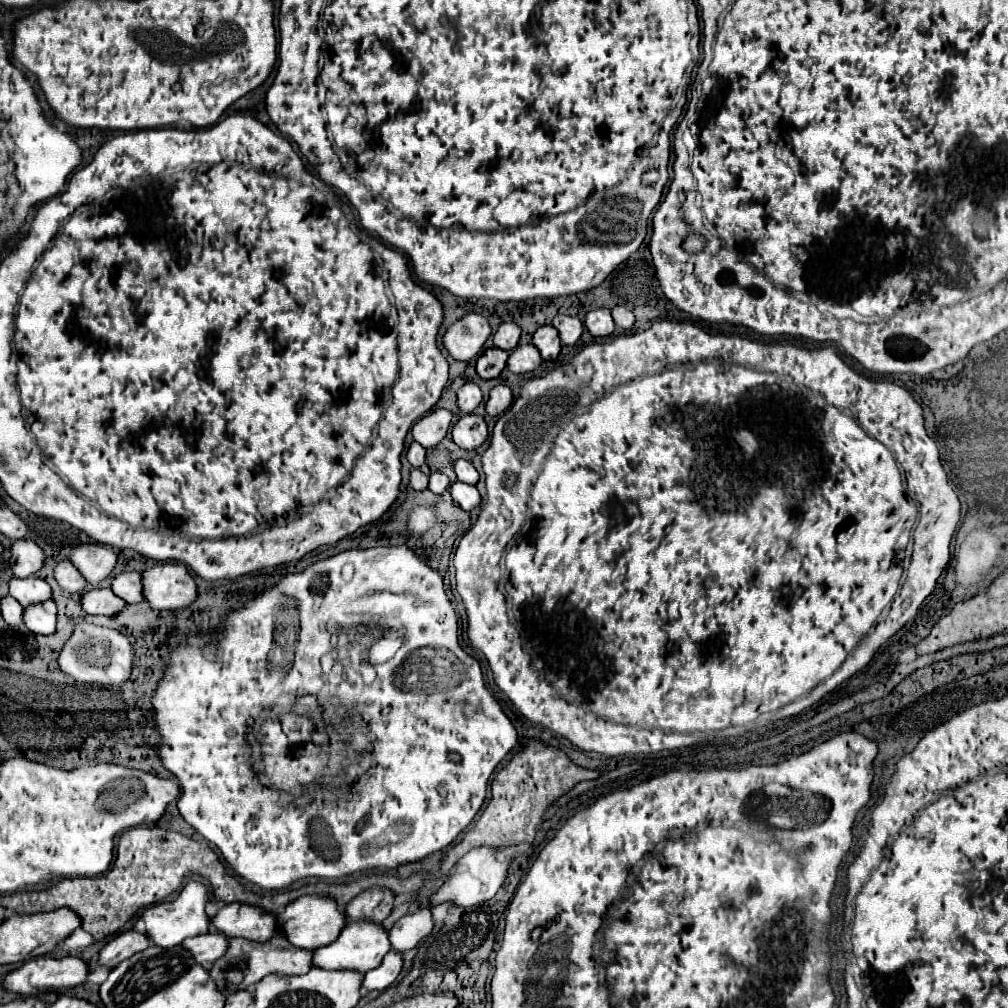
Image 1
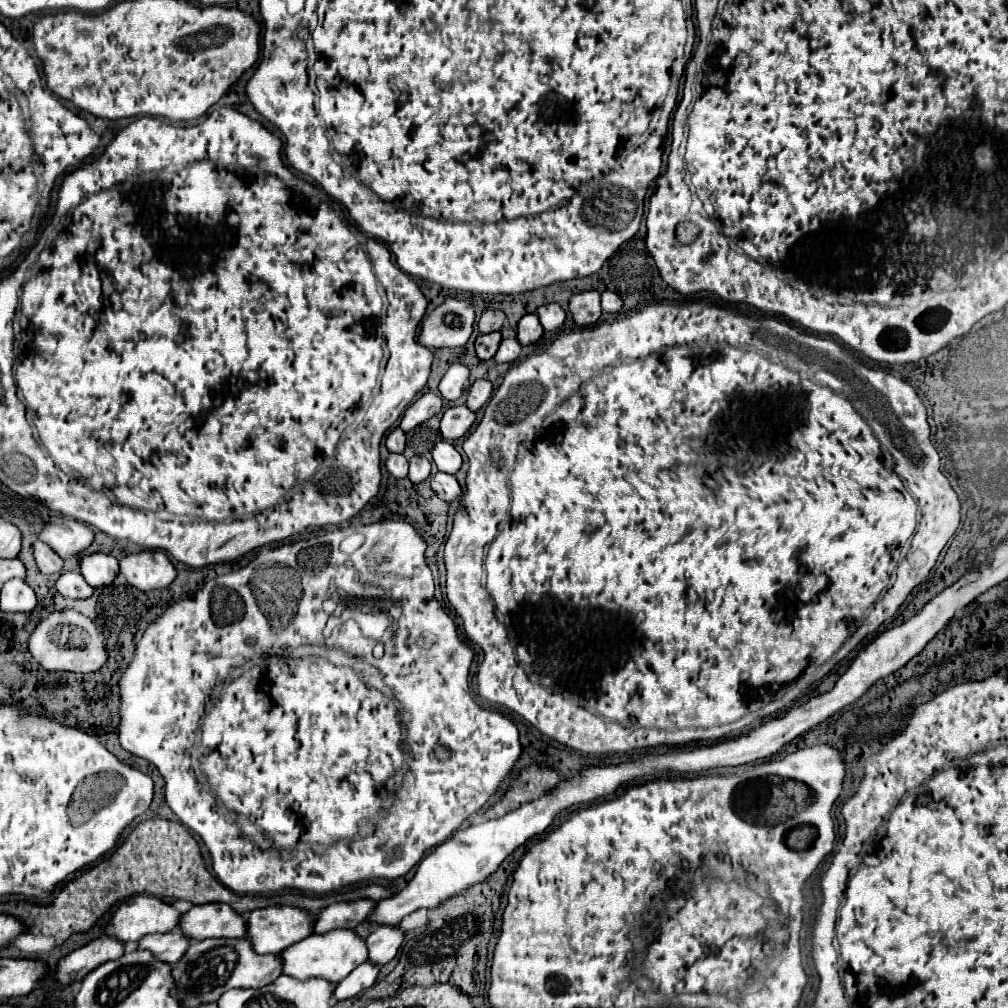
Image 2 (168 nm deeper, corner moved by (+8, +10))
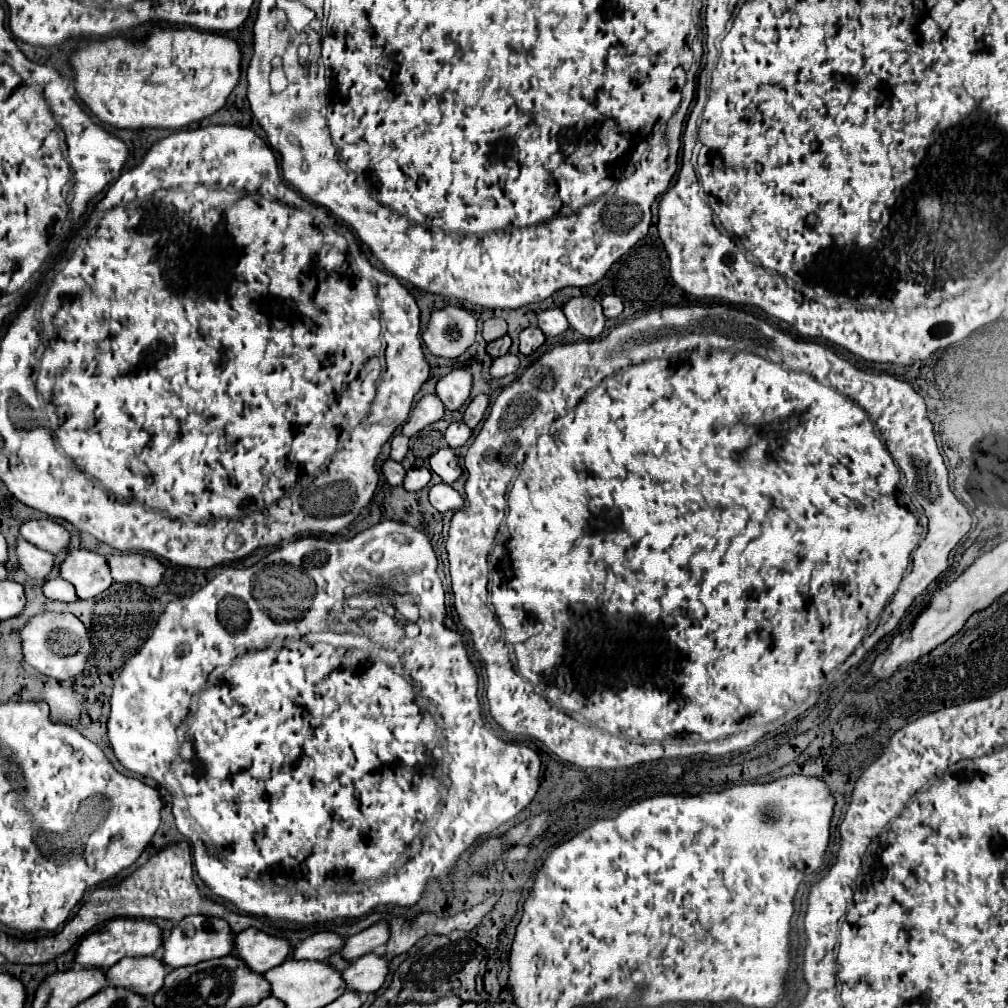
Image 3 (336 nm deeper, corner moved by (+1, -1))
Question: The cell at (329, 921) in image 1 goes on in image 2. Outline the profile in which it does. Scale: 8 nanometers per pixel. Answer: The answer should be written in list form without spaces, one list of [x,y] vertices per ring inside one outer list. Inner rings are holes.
[[[295,905],[255,909],[247,921],[247,937],[257,953],[281,953],[313,933],[313,913]]]

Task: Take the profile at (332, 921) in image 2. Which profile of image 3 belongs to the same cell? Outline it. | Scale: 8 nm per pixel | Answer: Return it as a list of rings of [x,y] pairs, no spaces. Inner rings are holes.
[[[314,932],[312,936],[304,938],[300,944],[296,944],[290,952],[292,960],[316,960],[322,962],[328,956],[336,954],[344,944],[344,938],[334,932]]]

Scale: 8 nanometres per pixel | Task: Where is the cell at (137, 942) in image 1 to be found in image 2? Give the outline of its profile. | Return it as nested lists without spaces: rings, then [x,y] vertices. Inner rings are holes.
[[[101,935],[93,941],[89,941],[87,945],[75,949],[67,957],[63,957],[59,961],[55,977],[63,985],[67,985],[75,979],[83,979],[89,971],[93,971],[101,963],[111,961],[111,959],[119,959],[123,953],[125,953],[125,943],[123,941],[117,941],[117,937]]]

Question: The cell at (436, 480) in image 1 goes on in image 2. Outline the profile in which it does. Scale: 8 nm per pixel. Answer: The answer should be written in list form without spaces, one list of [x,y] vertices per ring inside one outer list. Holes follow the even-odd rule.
[[[413,457],[409,461],[409,479],[413,483],[421,483],[431,475],[431,463],[425,457]]]

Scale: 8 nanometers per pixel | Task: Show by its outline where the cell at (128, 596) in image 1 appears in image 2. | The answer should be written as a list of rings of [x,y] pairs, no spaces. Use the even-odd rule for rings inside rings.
[[[91,553],[79,561],[79,573],[91,587],[107,587],[119,575],[119,561],[111,555]]]

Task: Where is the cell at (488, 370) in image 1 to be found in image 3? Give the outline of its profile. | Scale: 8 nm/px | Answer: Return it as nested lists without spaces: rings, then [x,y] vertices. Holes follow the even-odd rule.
[[[502,336],[502,338],[498,338],[498,340],[494,340],[494,342],[488,344],[488,354],[490,354],[492,358],[504,356],[504,354],[508,352],[510,344],[512,344],[512,342],[510,342],[510,336]]]

